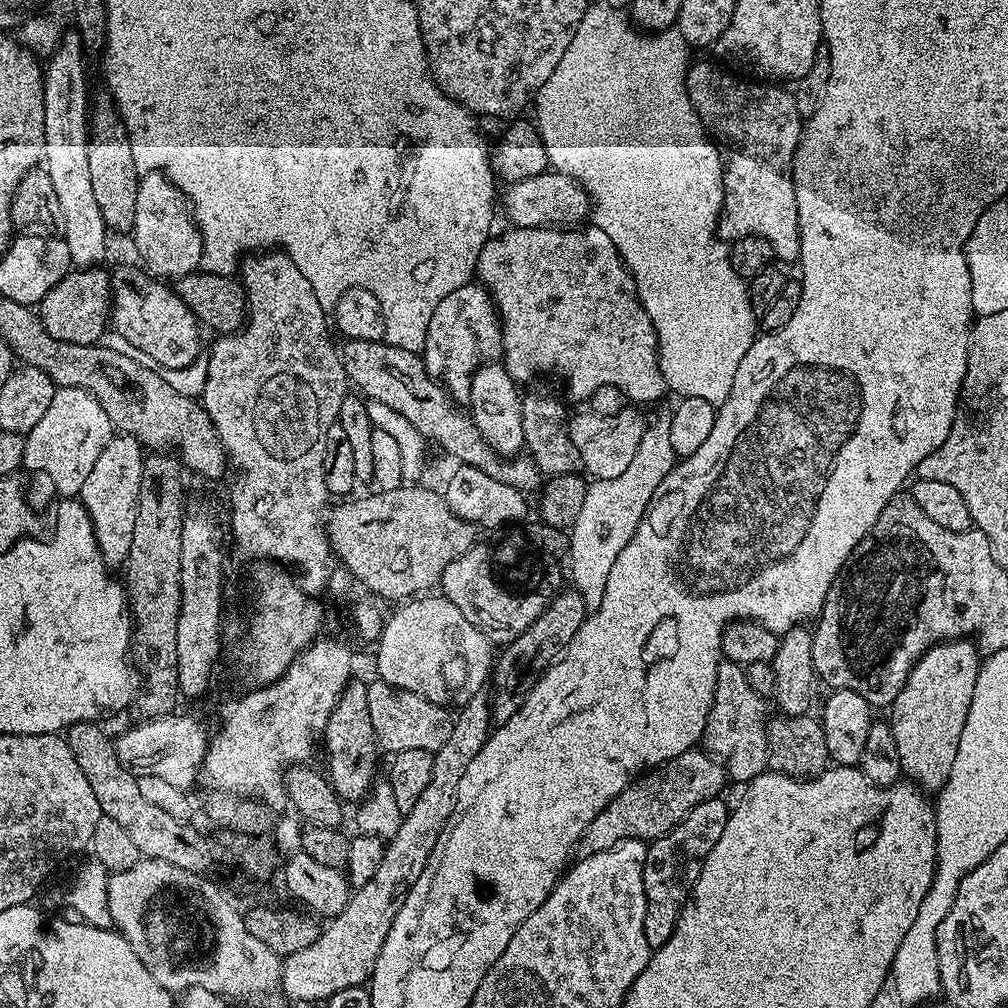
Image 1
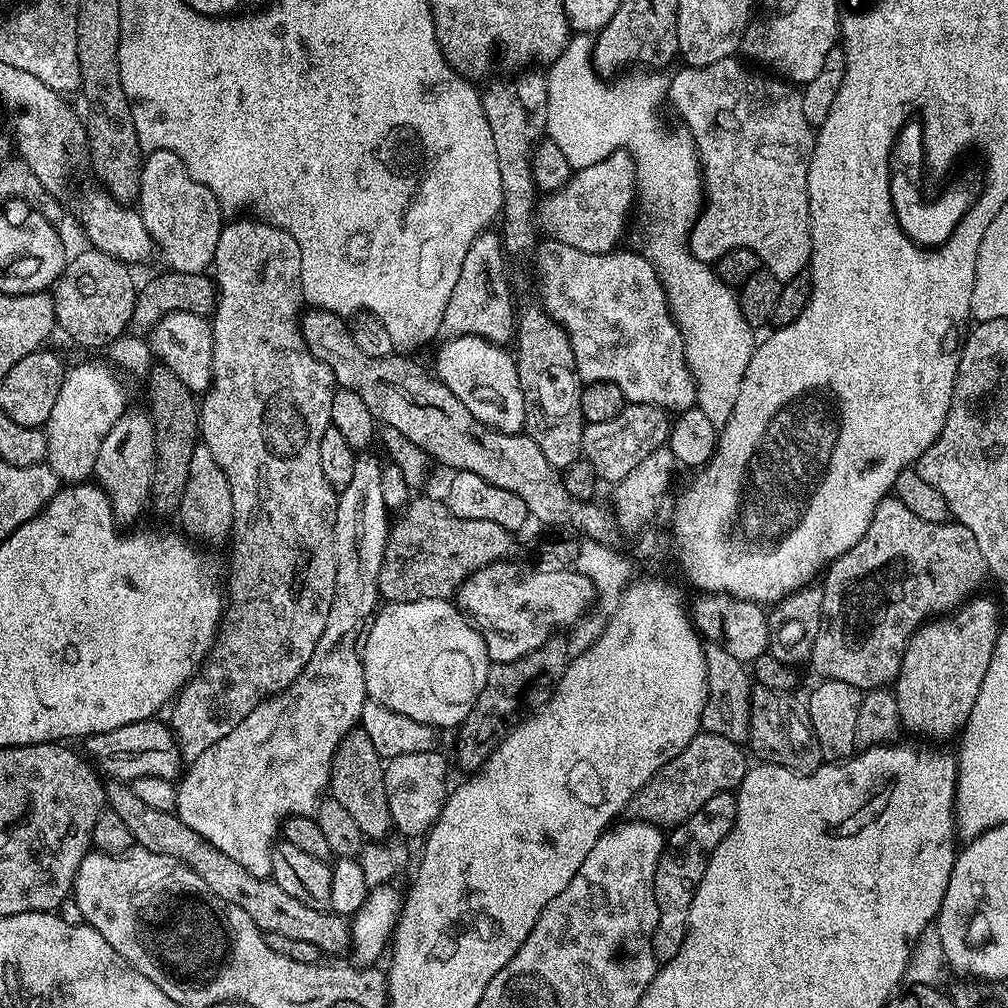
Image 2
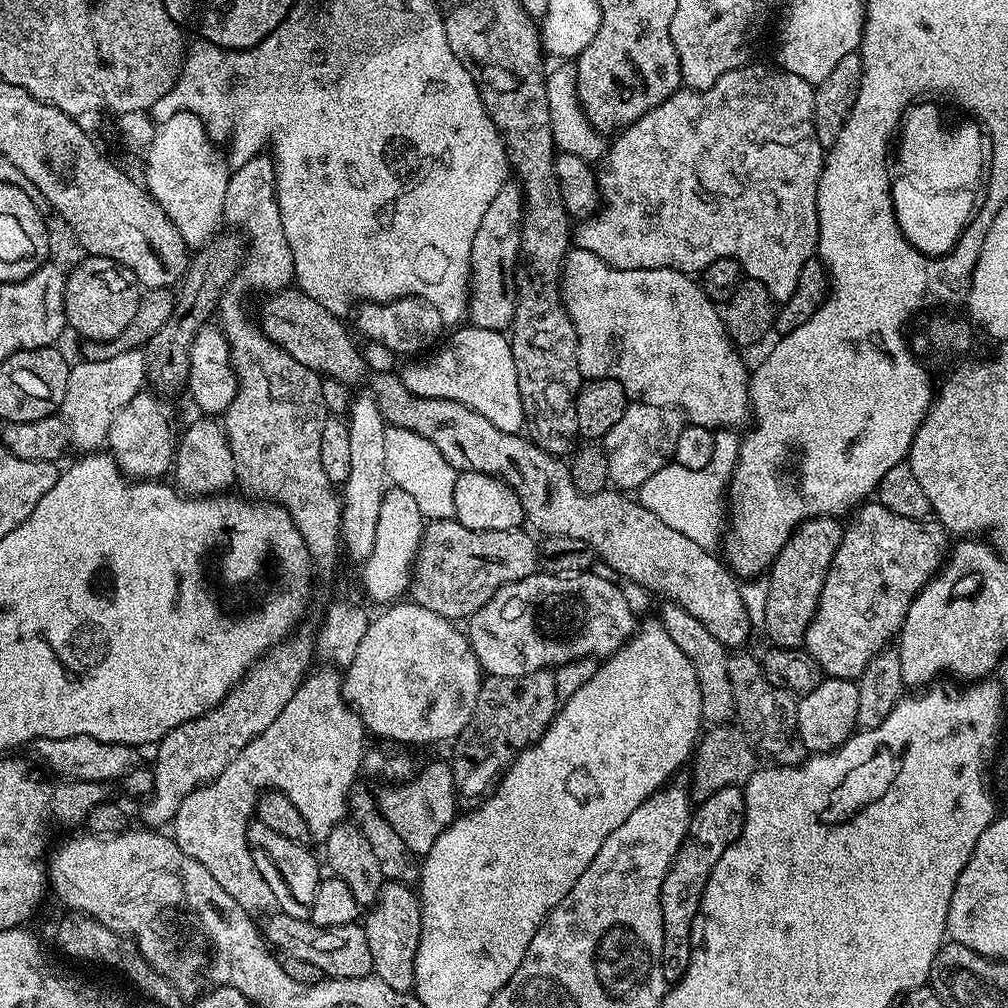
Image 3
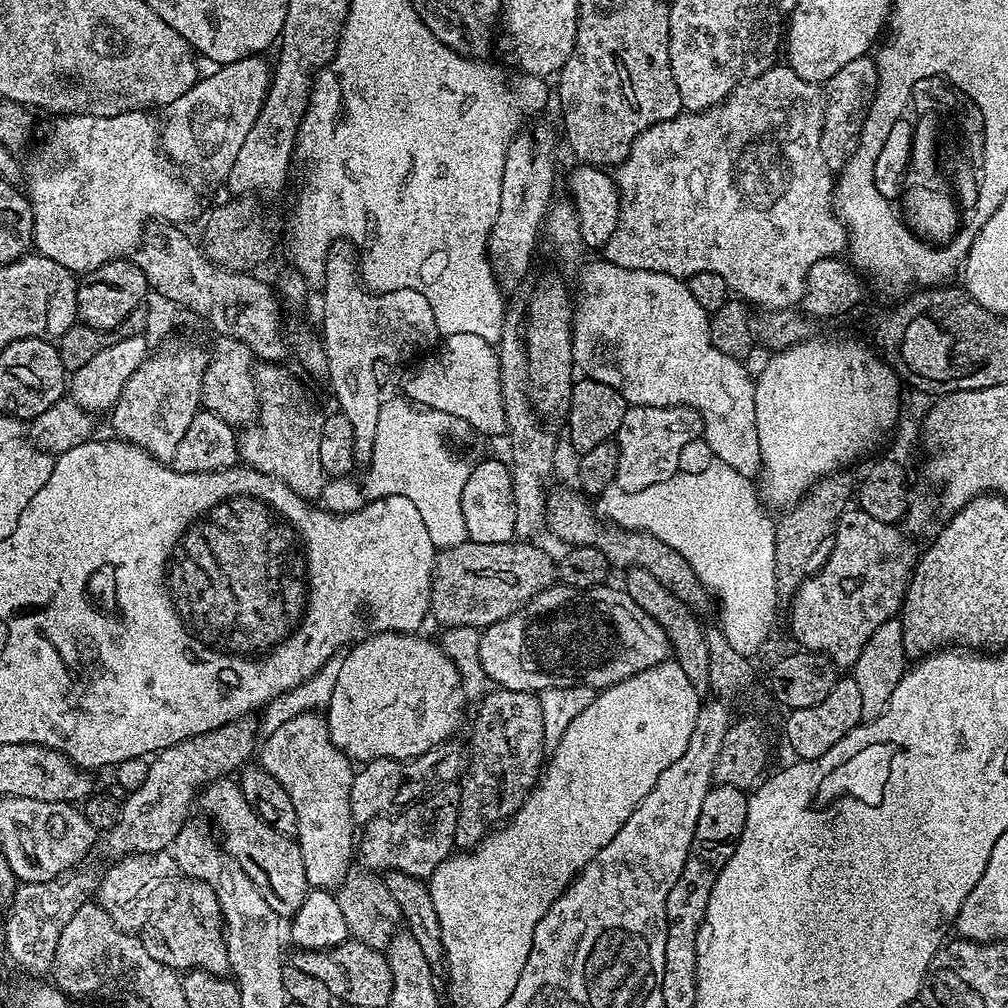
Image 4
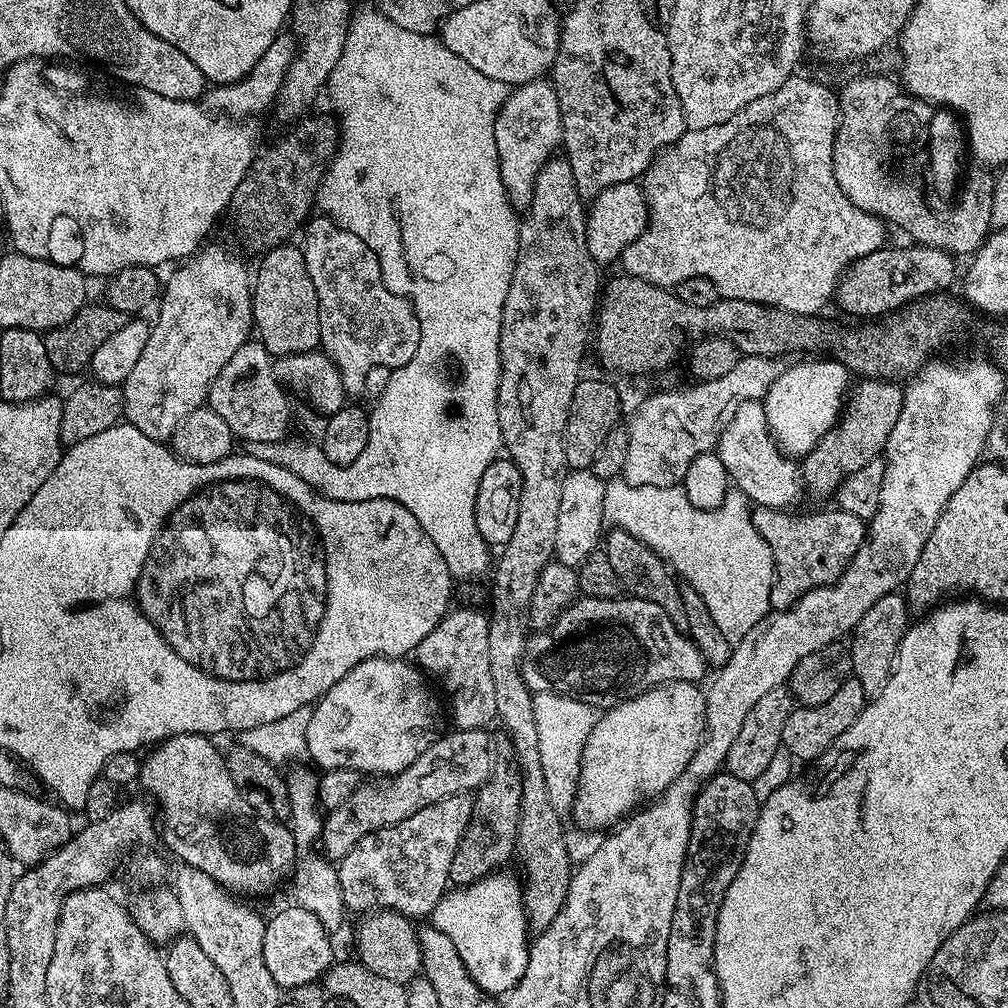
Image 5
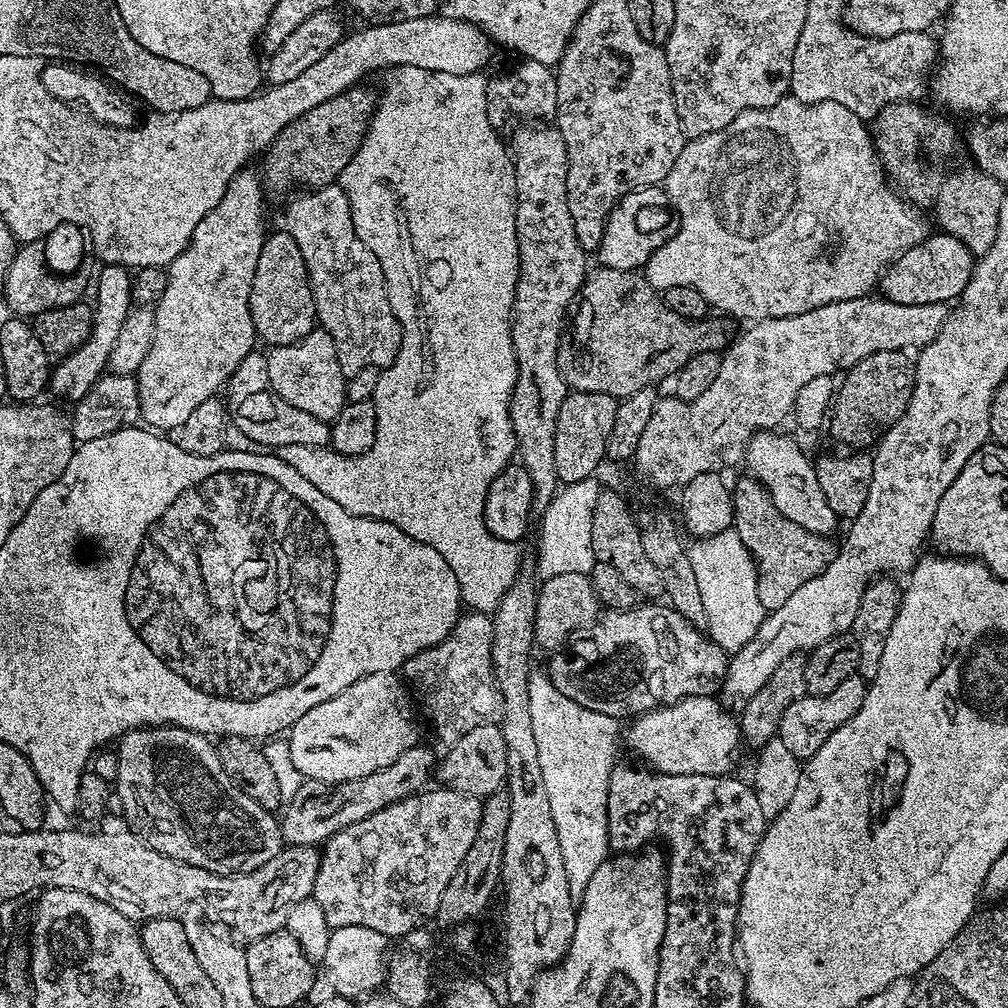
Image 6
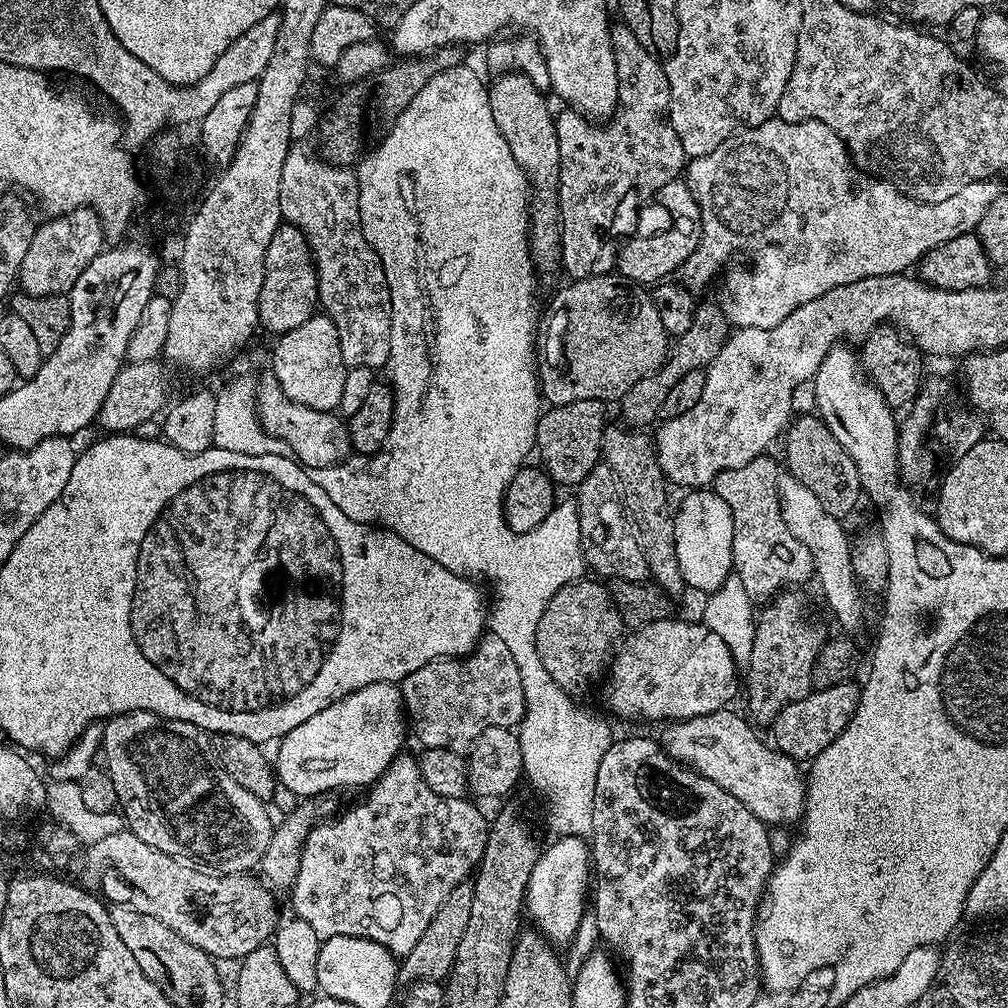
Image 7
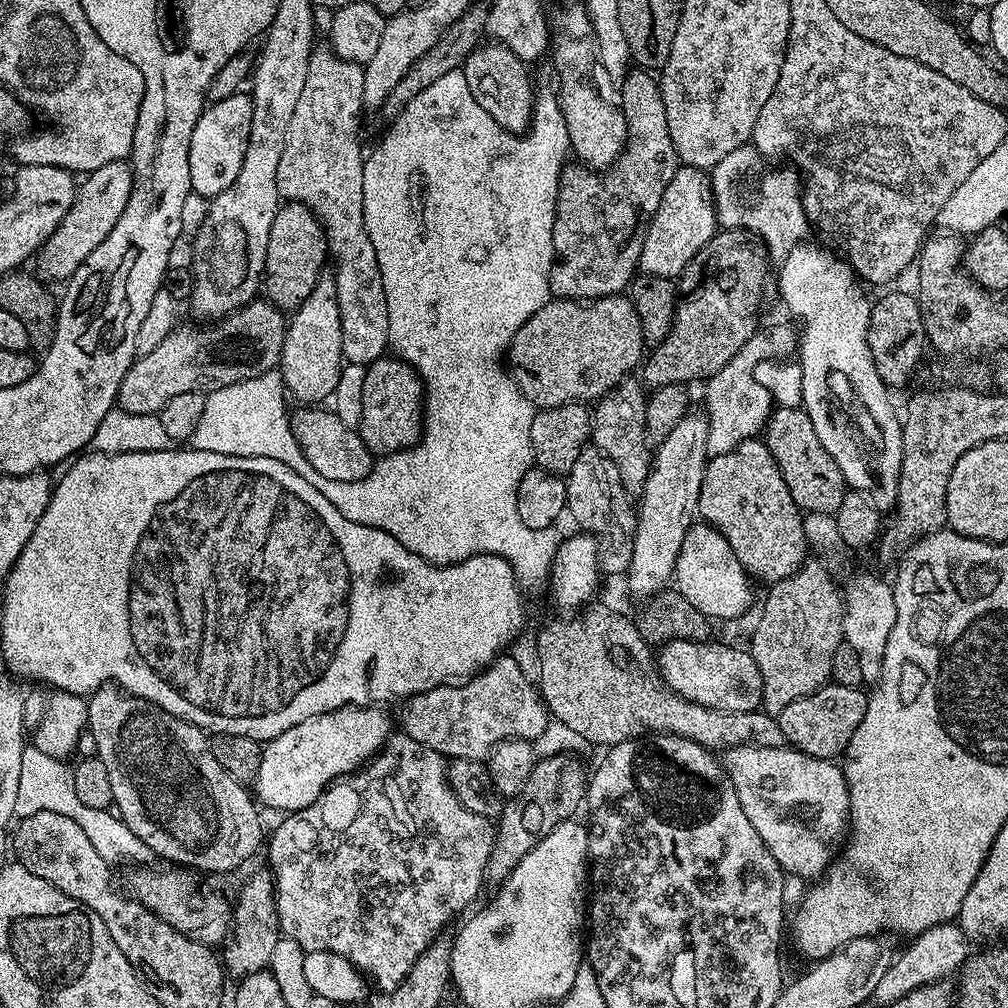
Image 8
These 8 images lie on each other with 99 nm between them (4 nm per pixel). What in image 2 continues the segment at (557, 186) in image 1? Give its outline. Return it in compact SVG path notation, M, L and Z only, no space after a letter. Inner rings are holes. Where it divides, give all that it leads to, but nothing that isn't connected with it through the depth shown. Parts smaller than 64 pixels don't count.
M623 150L610 154L604 160L594 162L585 168L575 169L572 179L562 186L559 192L547 193L538 204L538 224L548 231L551 239L562 242L566 246L574 246L574 250L586 250L586 254L605 255L617 247L616 244L624 236L624 227L628 224L628 215L637 203L636 163L629 152Z

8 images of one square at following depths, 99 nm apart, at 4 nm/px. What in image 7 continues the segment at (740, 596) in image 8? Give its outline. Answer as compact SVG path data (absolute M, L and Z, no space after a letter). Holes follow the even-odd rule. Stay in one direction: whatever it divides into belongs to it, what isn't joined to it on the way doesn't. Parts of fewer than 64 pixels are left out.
M692 490L684 500L684 517L678 520L678 551L684 583L703 594L719 591L733 575L734 518L730 506L715 490Z

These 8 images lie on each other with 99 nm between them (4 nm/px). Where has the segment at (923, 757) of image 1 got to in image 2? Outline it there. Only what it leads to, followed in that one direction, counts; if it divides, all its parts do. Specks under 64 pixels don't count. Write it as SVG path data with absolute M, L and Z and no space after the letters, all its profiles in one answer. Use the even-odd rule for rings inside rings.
M973 595L951 614L933 618L916 629L904 652L900 672L894 681L900 723L907 731L909 728L920 736L929 736L932 739L929 741L944 742L940 740L948 740L952 735L955 737L963 729L970 718L974 702L978 699L986 668L994 654L996 639L1002 625L1000 608L990 597L980 595Z

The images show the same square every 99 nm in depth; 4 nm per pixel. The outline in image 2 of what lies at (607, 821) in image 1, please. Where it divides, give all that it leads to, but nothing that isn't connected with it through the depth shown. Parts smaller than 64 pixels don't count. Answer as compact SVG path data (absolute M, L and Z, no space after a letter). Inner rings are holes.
M699 731L695 738L690 742L690 746L686 746L686 750L682 750L682 754L678 754L678 758L674 758L670 762L666 762L666 766L662 766L662 770L656 773L654 778L650 778L650 782L646 782L646 786L636 792L636 796L628 803L626 809L627 815L632 820L644 820L648 824L654 824L661 830L671 830L677 824L686 822L686 818L690 818L694 814L698 814L698 810L702 810L702 806L706 806L706 802L710 802L710 798L714 798L723 792L732 792L739 789L740 784L744 781L744 775L749 770L750 760L739 743L730 738L722 738L713 732Z

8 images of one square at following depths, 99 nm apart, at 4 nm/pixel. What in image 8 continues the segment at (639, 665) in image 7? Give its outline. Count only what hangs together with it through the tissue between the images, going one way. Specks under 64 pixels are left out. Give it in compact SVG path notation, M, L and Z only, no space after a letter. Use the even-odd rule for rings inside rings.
M671 640L658 652L658 667L665 684L682 698L713 708L719 712L754 712L762 704L762 674L758 674L758 662L754 662L751 651L731 648L728 644L701 642L698 640Z

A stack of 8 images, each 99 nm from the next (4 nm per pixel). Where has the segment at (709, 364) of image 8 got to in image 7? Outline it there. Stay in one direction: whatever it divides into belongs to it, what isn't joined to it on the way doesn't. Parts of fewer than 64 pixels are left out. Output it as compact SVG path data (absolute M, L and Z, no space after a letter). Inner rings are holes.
M701 303L694 314L694 322L690 322L690 330L686 334L675 337L670 351L664 358L664 365L646 378L634 382L630 390L618 402L620 416L625 425L633 430L647 429L647 424L655 425L660 416L662 402L666 402L666 394L670 394L674 382L682 378L682 374L690 374L690 370L704 370L713 358L722 350L725 340L730 335L730 325L724 316L724 309L719 303Z

